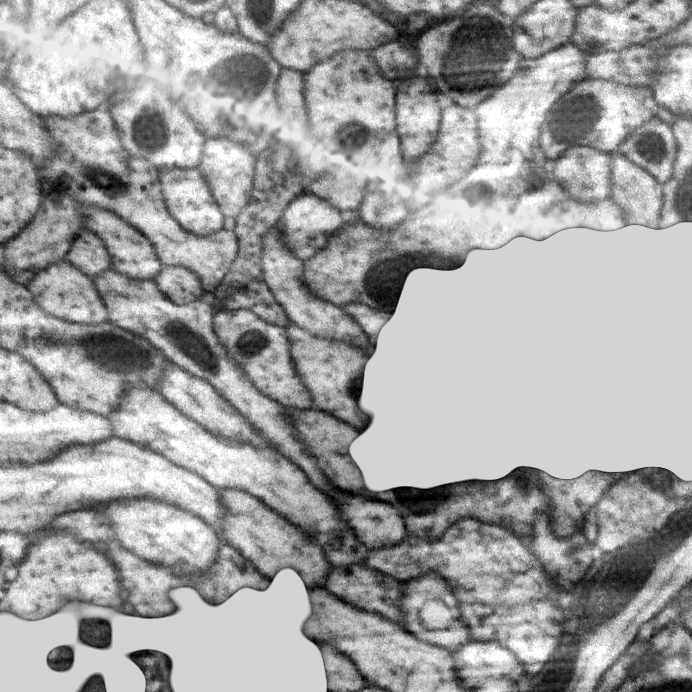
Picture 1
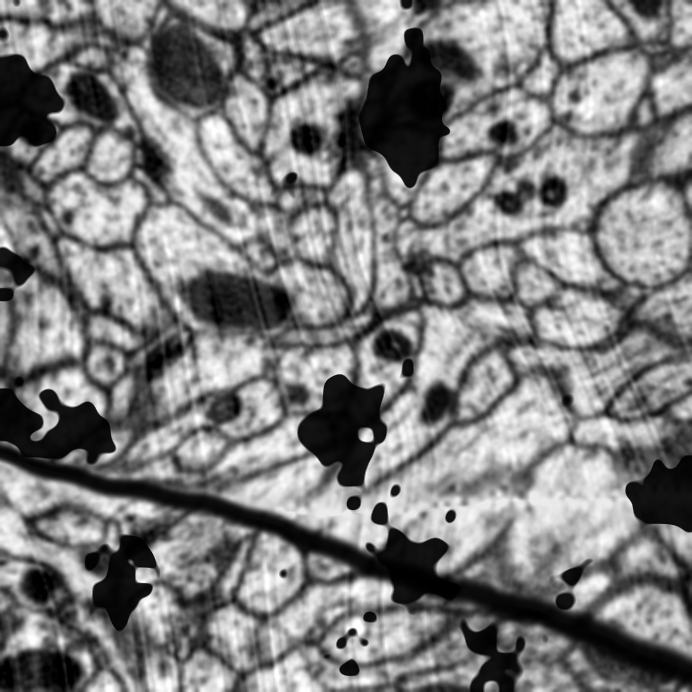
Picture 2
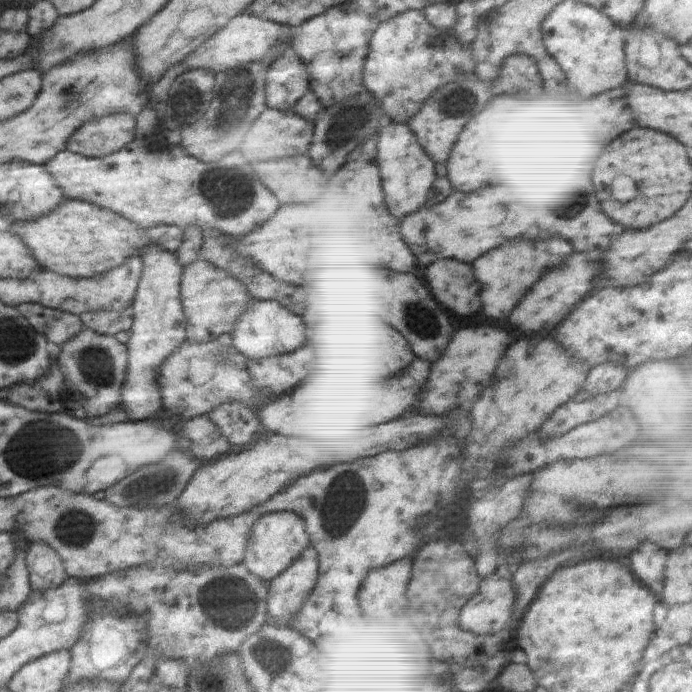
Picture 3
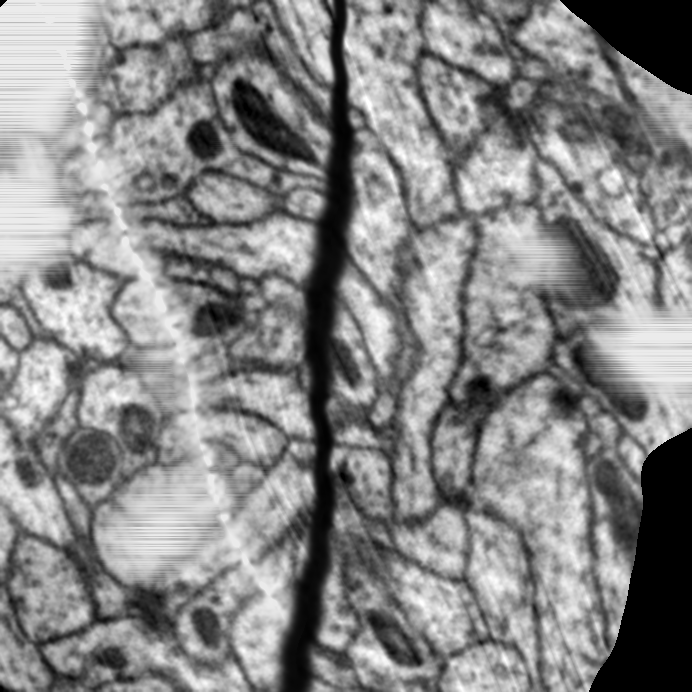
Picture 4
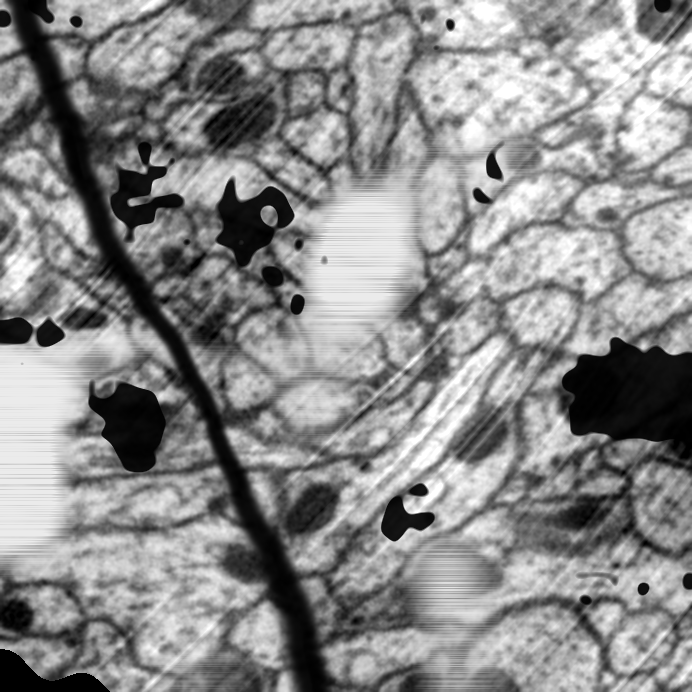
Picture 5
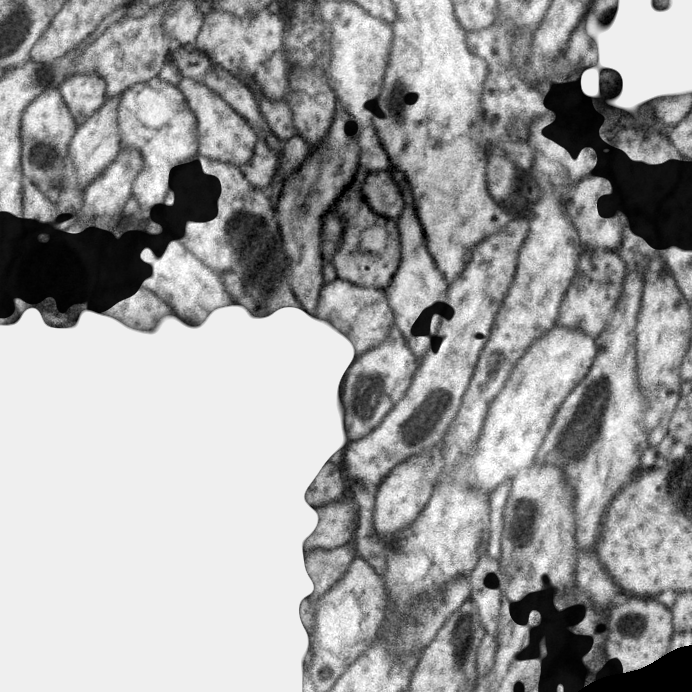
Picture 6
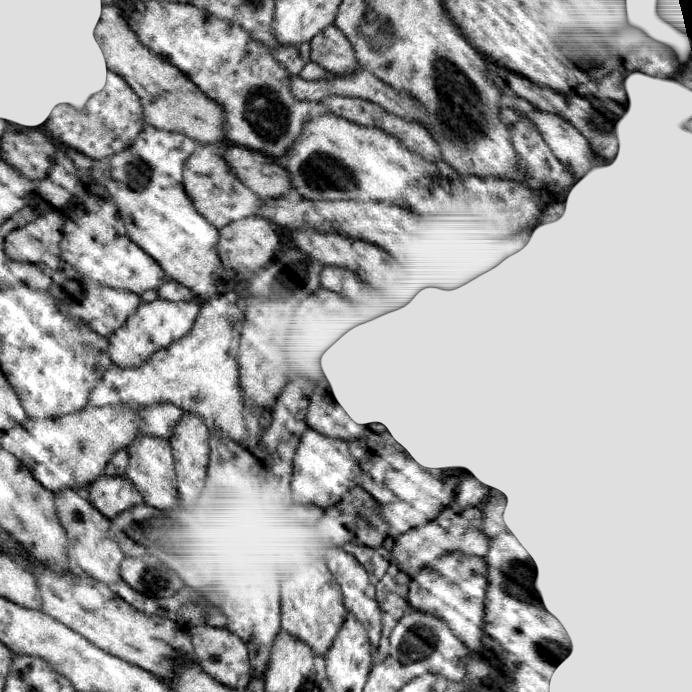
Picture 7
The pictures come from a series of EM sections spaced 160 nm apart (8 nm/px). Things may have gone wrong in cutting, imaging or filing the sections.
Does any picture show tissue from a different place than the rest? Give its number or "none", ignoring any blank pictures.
none

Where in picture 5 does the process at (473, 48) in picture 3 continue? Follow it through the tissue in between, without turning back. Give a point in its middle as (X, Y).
(652, 20)

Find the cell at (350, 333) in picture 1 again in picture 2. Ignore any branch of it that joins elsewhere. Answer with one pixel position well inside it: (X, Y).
(353, 253)

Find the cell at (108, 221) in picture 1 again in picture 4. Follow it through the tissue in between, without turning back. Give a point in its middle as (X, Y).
(434, 263)

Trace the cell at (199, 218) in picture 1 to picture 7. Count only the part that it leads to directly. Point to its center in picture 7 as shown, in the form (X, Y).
(94, 237)

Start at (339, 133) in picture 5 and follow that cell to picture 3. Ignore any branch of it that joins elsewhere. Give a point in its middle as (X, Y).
(275, 134)

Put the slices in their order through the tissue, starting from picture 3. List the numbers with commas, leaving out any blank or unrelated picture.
3, 7, 5, 4, 6, 2, 1

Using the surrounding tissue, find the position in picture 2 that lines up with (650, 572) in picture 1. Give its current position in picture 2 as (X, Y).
(62, 555)

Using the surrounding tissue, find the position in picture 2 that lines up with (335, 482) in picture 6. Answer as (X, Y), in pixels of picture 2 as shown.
(435, 298)

